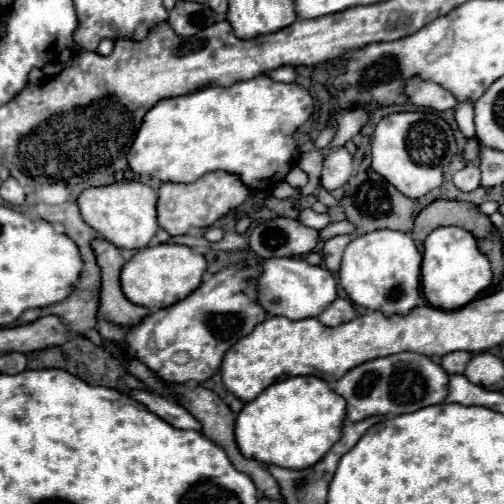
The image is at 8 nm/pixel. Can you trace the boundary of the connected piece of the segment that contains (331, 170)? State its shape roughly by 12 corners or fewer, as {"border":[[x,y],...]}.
{"border":[[346,147],[332,149],[324,161],[322,187],[342,187],[352,173]]}

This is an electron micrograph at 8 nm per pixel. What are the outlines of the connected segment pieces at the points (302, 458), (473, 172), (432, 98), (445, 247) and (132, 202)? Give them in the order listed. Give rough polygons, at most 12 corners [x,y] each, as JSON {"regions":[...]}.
{"regions":[[[290,377],[236,417],[244,457],[318,463],[340,439],[344,399]],[[466,165],[452,177],[460,191],[480,187],[478,165]],[[412,81],[410,103],[434,111],[456,109],[458,101],[430,81]],[[460,227],[424,241],[422,293],[458,309],[492,283]],[[144,183],[92,187],[82,219],[124,249],[152,243],[156,191]]]}

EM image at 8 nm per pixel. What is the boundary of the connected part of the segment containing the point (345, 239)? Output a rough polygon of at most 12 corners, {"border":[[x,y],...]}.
{"border":[[334,235],[324,241],[324,265],[338,271],[350,235]]}

